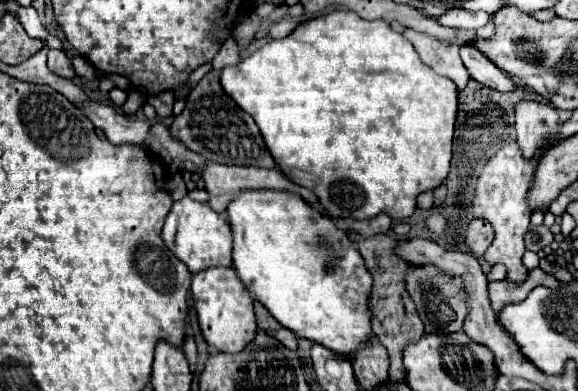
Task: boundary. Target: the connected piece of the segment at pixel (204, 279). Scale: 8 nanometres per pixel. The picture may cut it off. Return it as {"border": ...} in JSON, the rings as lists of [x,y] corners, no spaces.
{"border":[[[208,268],[192,276],[192,298],[206,342],[220,352],[238,354],[256,336],[258,324],[254,316],[254,298],[244,288],[234,268]]]}

